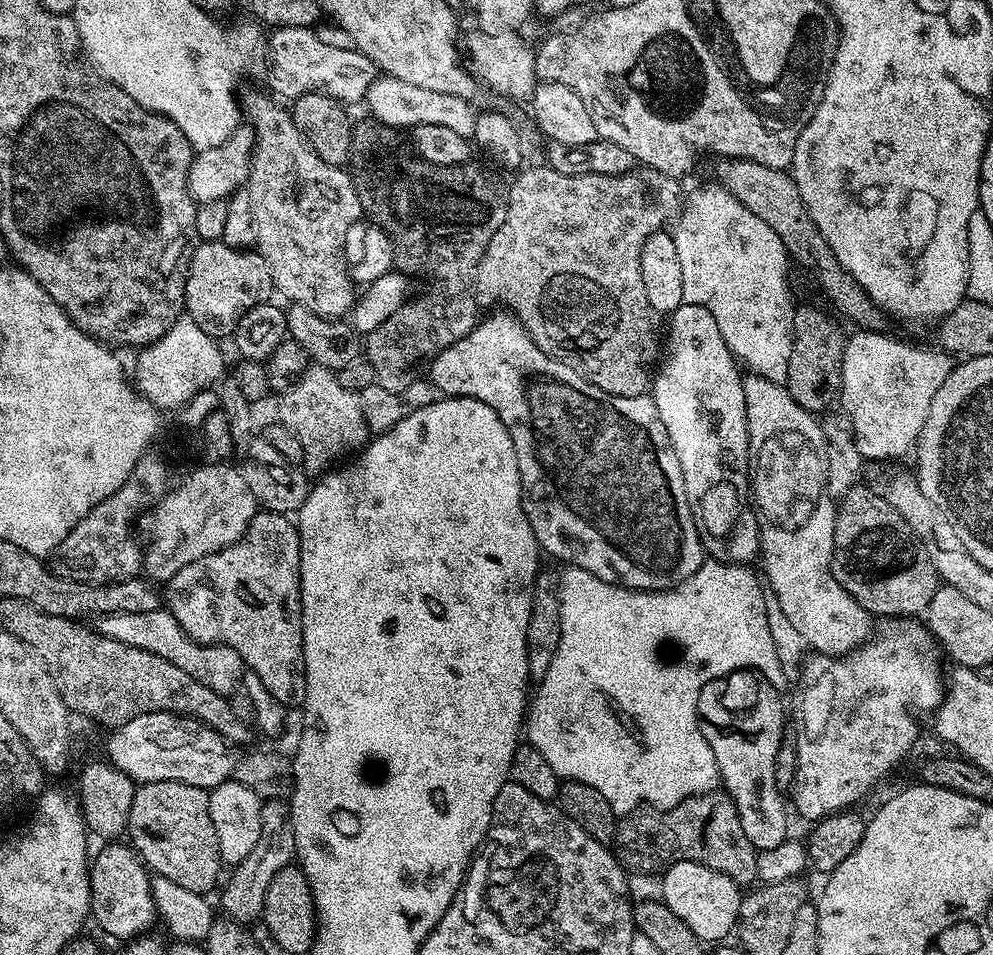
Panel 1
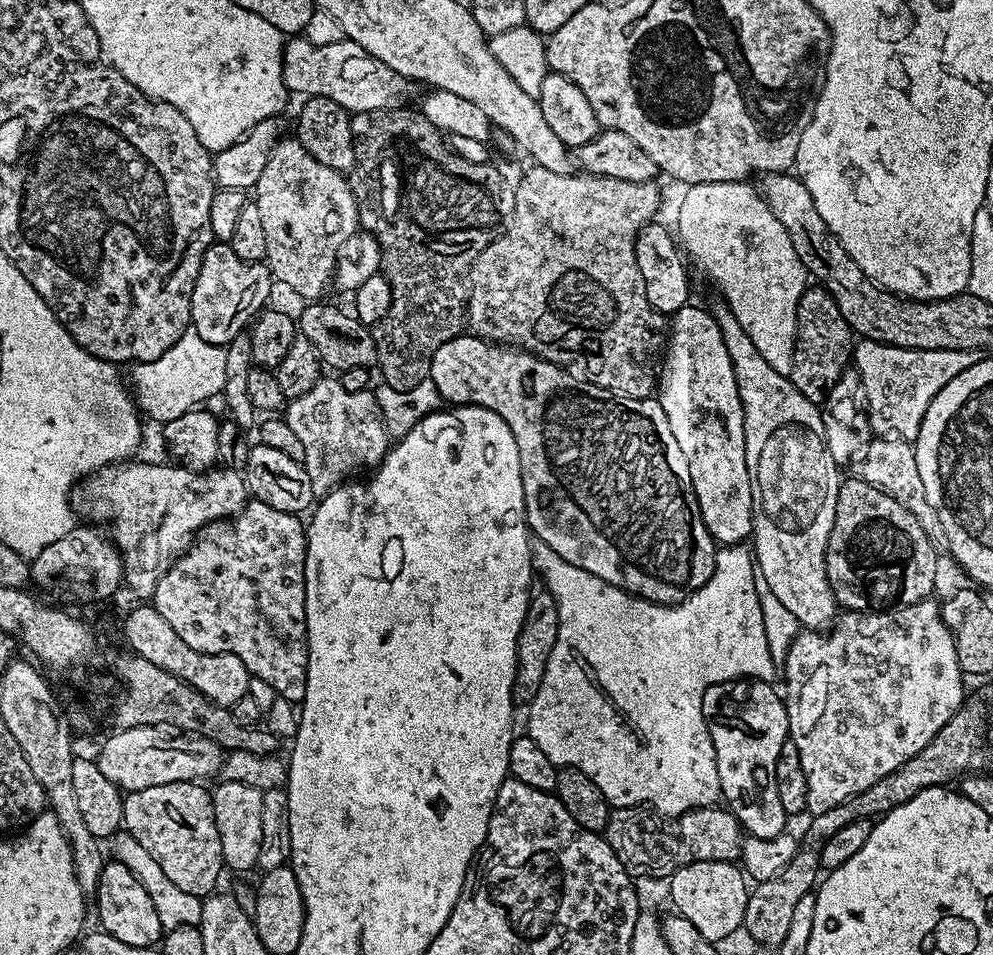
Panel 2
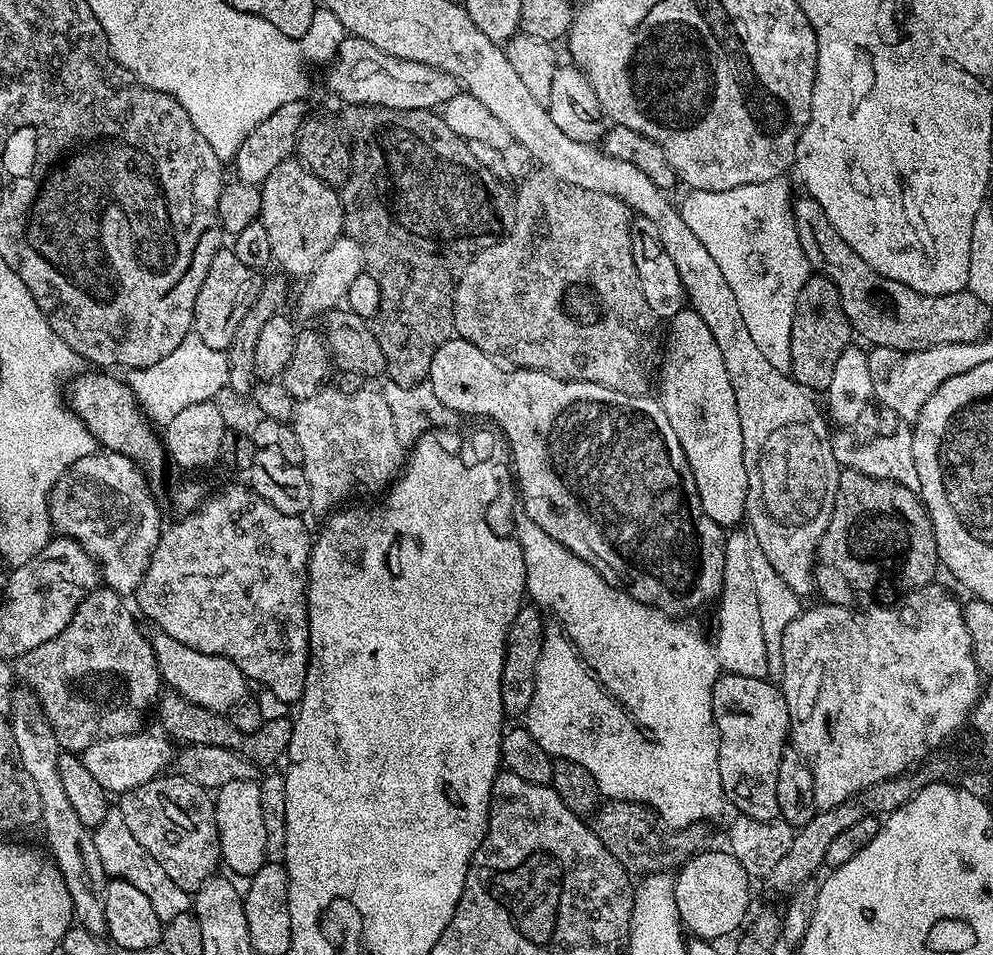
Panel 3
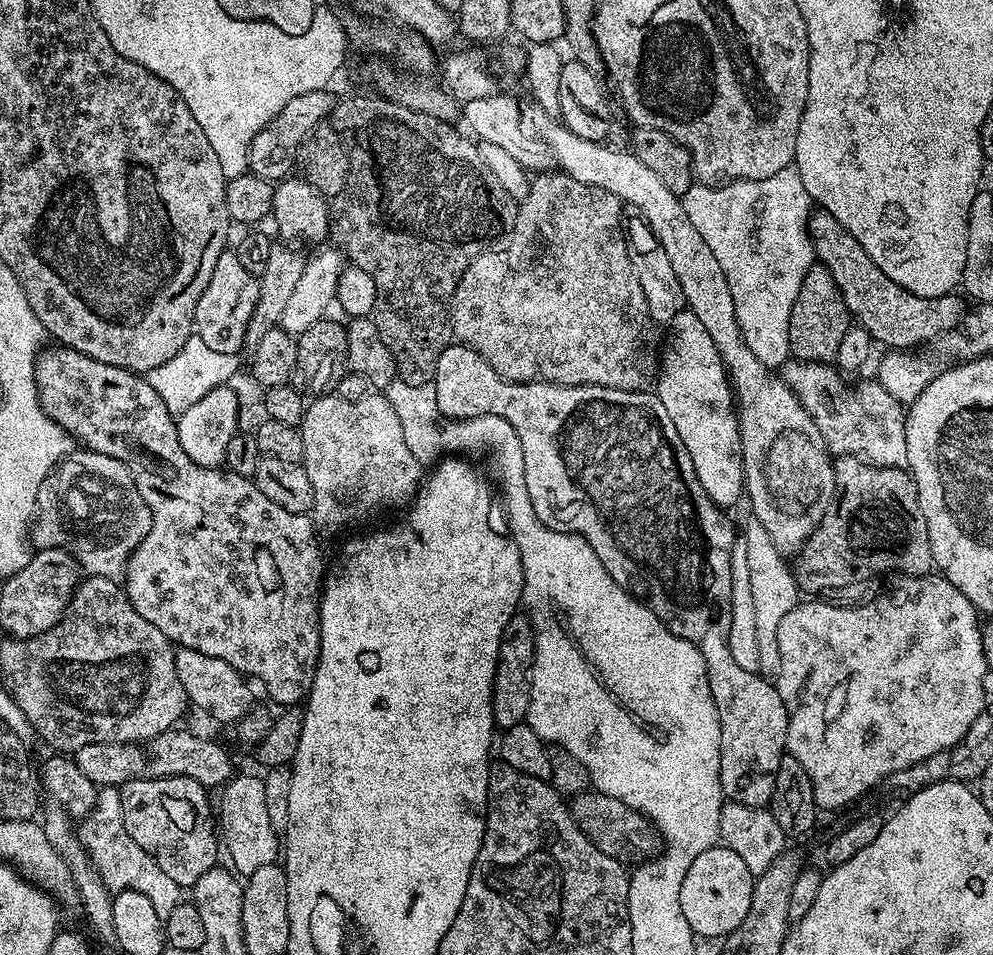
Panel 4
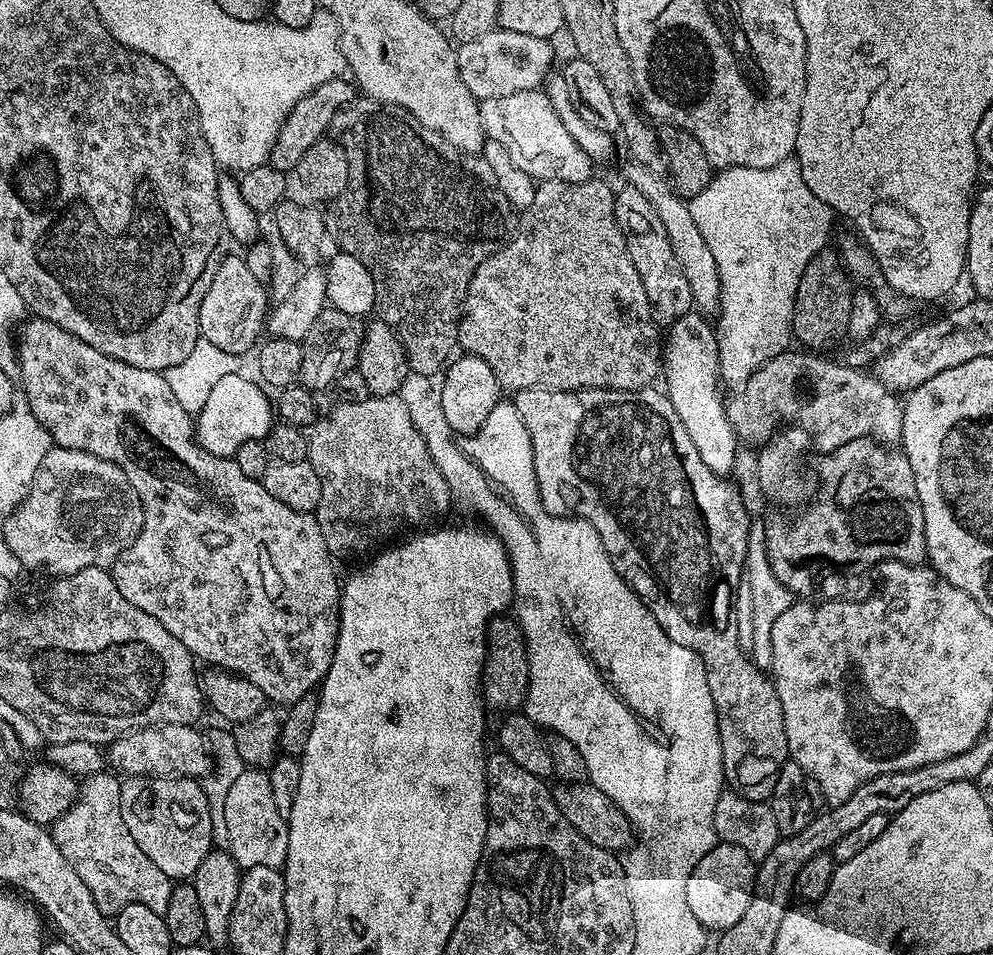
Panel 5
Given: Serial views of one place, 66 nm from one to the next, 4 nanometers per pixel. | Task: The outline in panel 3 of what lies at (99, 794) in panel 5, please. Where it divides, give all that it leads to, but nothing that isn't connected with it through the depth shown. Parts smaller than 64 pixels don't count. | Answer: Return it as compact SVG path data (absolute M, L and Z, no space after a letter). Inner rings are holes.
M109 807L106 818L102 818L102 822L92 832L92 836L95 849L102 858L106 875L109 878L130 882L130 886L138 886L138 890L142 890L142 894L150 898L150 906L154 906L154 914L158 914L161 922L178 918L178 914L193 911L193 897L186 890L182 890L182 886L175 884L167 876L166 870L162 870L162 866L158 866L158 862L154 862L154 858L150 858L146 850L142 850L138 838L130 834L130 826L126 826L126 818L122 818L119 807Z

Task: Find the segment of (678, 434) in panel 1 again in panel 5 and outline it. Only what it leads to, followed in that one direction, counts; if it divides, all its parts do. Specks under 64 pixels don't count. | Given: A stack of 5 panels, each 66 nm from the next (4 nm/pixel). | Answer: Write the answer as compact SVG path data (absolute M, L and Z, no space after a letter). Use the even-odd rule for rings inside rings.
M693 310L667 325L662 340L663 387L668 401L674 406L674 414L682 418L682 426L686 426L686 434L690 434L690 442L698 446L702 462L706 462L714 473L728 474L735 466L738 441L722 396L720 400L720 351L716 329L703 319L707 320L699 311Z

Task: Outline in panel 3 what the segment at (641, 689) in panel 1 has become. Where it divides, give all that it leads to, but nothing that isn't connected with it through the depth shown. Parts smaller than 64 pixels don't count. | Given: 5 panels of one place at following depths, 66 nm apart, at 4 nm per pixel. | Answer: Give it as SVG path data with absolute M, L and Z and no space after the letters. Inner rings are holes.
M520 518L520 521L516 524L516 532L514 531L514 538L522 546L522 554L524 555L524 561L526 562L527 599L544 613L544 641L542 642L542 658L538 658L538 670L536 671L536 681L534 682L534 702L530 702L530 706L526 713L526 727L528 729L528 733L530 733L530 735L534 738L534 742L538 742L538 746L542 746L542 750L546 750L546 754L548 756L557 760L568 760L571 763L577 763L579 766L582 766L583 769L588 770L597 782L597 788L600 791L601 797L610 800L629 800L632 804L643 804L651 809L651 811L655 812L656 815L664 821L665 825L670 828L689 828L692 824L709 822L708 820L714 819L715 816L722 815L724 808L726 809L724 791L722 790L722 778L718 774L718 742L720 739L716 733L716 724L712 721L712 687L714 686L714 682L720 675L722 675L722 670L725 673L743 672L745 674L764 674L767 670L765 639L762 638L761 615L758 614L758 601L756 594L754 594L753 575L750 574L749 559L750 552L754 547L754 540L747 531L744 531L745 533L736 531L740 530L729 531L724 542L724 585L720 588L718 603L715 605L715 608L717 607L716 648L710 641L707 640L706 637L703 636L702 633L695 632L695 630L688 625L688 622L685 622L683 619L667 616L665 612L659 612L657 608L651 608L642 602L638 602L633 598L633 596L623 592L621 588L610 587L606 582L606 578L602 578L602 574L598 570L594 570L594 566L590 566L586 562L582 562L582 558L578 558L570 550L566 550L566 546L562 546L558 542L554 542L554 538L550 538L550 534L546 534L546 530L539 528L534 521L527 518Z

